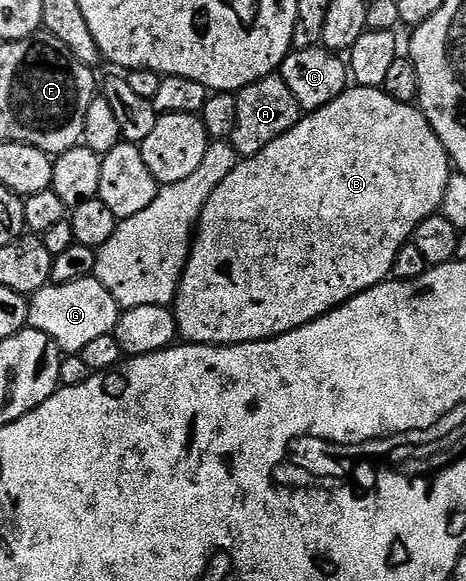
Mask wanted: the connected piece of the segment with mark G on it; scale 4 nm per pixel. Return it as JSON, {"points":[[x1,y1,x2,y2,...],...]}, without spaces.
{"points":[[95,277,74,280,70,284,49,284,28,298,28,326,46,332,54,344,65,354,78,354,86,344,98,336,116,333,122,308,114,296]]}

